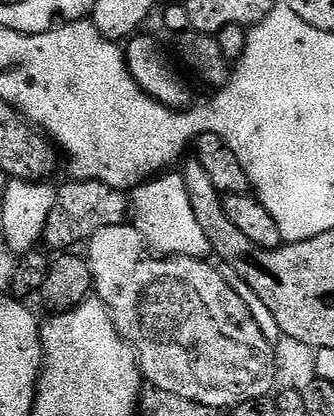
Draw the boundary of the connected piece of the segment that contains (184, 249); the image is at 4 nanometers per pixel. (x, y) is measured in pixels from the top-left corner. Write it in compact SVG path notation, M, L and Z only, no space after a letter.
M162 174L138 185L130 196L130 207L132 223L146 239L147 249L163 257L187 256L206 260L211 255L208 237L204 235L204 229L200 227L200 222L192 211L192 201L188 199L188 186L184 186L181 174Z

